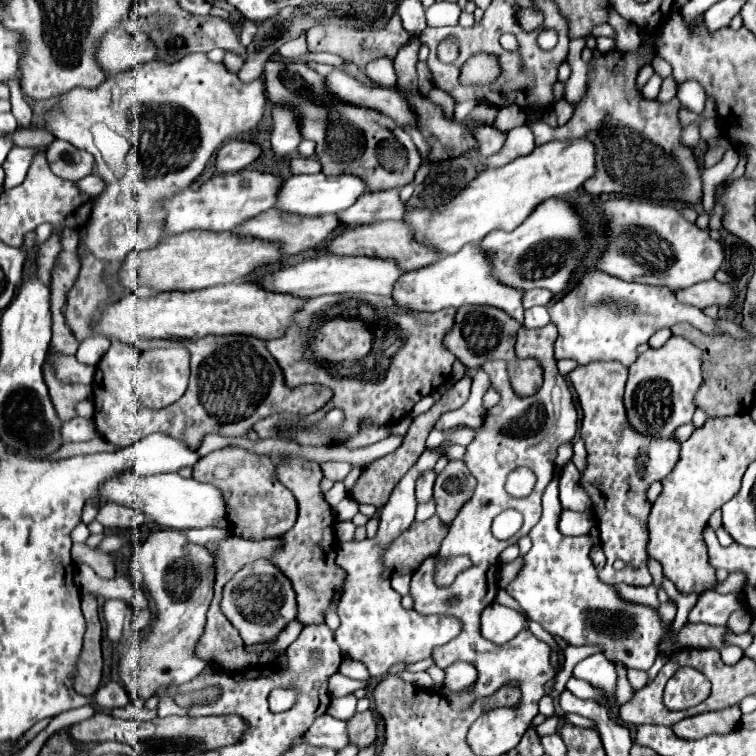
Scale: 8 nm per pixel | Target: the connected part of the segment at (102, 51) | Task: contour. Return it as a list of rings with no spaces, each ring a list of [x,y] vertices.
[[[108,32],[100,40],[96,58],[106,74],[118,74],[122,70],[136,68],[138,64],[156,60],[156,44],[152,44],[152,40],[142,32]]]

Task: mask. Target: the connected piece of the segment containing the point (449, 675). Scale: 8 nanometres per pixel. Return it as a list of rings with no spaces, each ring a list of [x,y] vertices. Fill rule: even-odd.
[[[456,662],[452,666],[446,668],[446,680],[444,680],[444,688],[450,688],[454,692],[470,686],[476,682],[476,668],[474,664],[468,662]]]

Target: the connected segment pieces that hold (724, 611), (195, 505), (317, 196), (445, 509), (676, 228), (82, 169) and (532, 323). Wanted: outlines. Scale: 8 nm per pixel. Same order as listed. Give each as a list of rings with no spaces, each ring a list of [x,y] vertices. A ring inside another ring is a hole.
[[[714,590],[702,592],[696,606],[688,614],[688,624],[726,624],[728,616],[740,608],[746,608],[742,594],[722,596]]]
[[[126,472],[104,484],[100,490],[100,500],[112,500],[124,506],[130,506],[142,512],[146,518],[154,520],[162,528],[190,530],[190,528],[208,528],[216,526],[226,518],[224,492],[212,484],[198,482],[194,478],[182,478],[180,474],[158,474],[158,476],[136,476]]]
[[[300,174],[290,176],[284,180],[278,196],[278,210],[300,214],[300,216],[324,216],[324,214],[338,214],[344,208],[350,208],[364,192],[372,192],[364,180],[352,174],[340,176],[326,176],[326,174]]]
[[[454,460],[438,474],[434,484],[436,514],[446,526],[452,524],[456,512],[472,498],[474,488],[476,488],[476,480],[468,472],[468,468],[464,468],[462,460]]]
[[[628,198],[604,202],[602,210],[608,218],[610,246],[598,260],[598,268],[626,282],[644,282],[668,286],[674,290],[712,280],[724,262],[722,244],[712,240],[708,230],[698,230],[686,222],[674,208],[632,202]]]
[[[54,140],[46,150],[46,160],[50,164],[50,170],[70,182],[76,182],[88,174],[92,174],[92,156],[84,150],[74,148],[72,144],[64,140]]]
[[[534,306],[534,308],[528,308],[524,312],[526,320],[524,320],[524,326],[526,328],[542,328],[550,322],[550,316],[548,316],[548,310],[544,306]]]

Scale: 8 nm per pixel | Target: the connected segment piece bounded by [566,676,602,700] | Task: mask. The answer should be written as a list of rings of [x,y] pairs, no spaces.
[[[574,676],[568,680],[566,688],[568,688],[572,694],[580,696],[580,698],[598,698],[598,700],[602,698],[602,692],[600,692],[600,690],[592,688],[588,682],[584,682],[584,680],[578,680],[578,678],[574,678]]]

